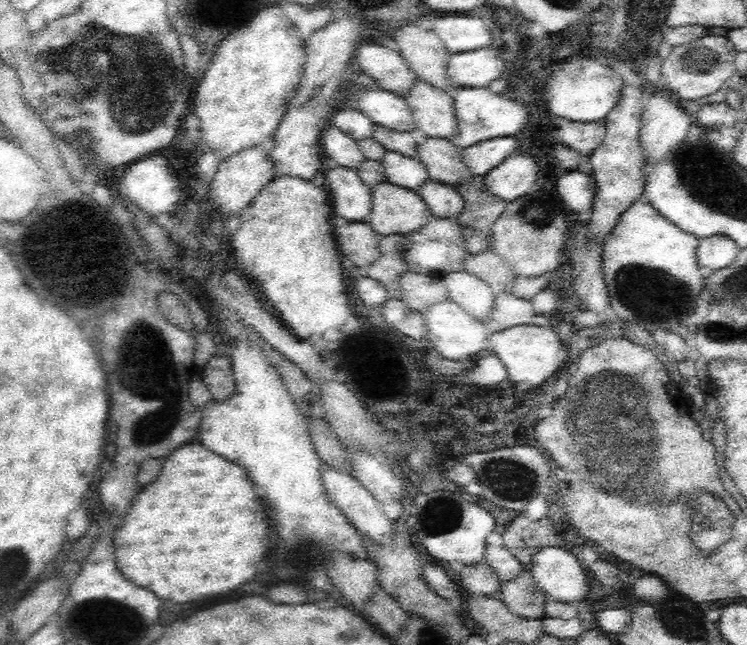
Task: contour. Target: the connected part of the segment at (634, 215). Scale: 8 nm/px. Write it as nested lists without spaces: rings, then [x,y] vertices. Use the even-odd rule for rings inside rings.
[[[644,200],[634,202],[602,246],[602,276],[618,320],[648,332],[676,330],[680,324],[694,320],[694,308],[704,288],[696,262],[698,244],[696,236],[678,230],[654,206]]]

